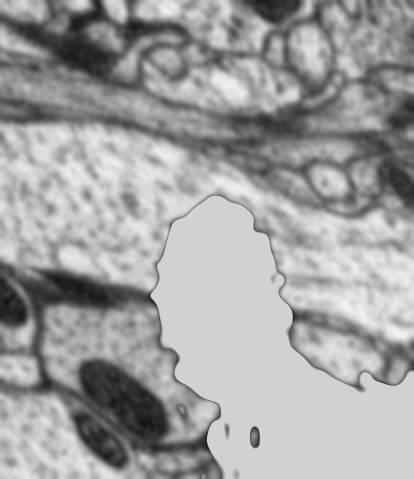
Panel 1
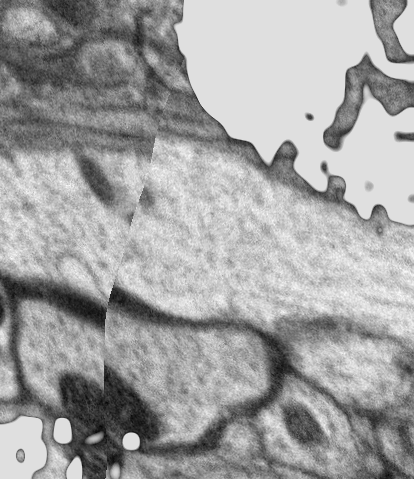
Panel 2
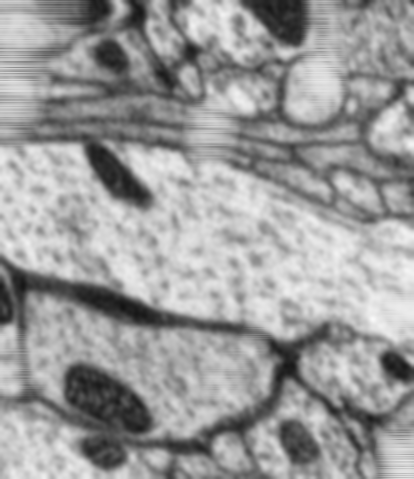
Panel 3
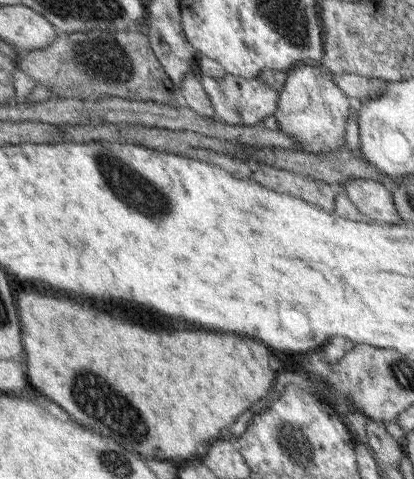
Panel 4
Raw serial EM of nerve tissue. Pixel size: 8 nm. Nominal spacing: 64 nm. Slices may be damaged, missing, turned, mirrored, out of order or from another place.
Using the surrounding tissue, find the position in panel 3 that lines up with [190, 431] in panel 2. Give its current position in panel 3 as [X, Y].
[186, 425]

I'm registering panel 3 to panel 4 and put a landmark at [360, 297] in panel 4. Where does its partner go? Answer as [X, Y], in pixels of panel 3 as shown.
[356, 291]

